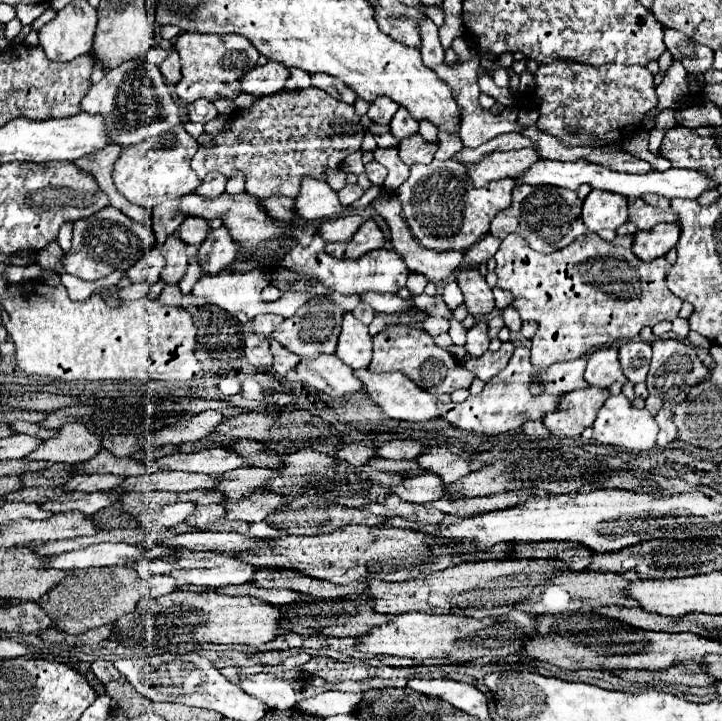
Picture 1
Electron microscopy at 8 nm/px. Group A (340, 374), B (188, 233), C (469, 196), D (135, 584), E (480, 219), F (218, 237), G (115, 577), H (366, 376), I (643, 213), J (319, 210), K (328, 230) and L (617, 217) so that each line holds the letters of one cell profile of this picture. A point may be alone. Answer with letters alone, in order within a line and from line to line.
A
B
C E
D G
F
H
I
J
K
L

